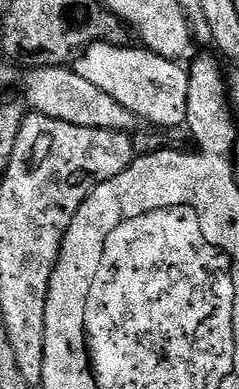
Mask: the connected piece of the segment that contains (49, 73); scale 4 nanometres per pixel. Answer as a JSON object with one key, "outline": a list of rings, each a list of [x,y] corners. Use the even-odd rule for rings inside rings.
{"outline":[[[33,68],[25,73],[28,74],[24,77],[23,100],[29,110],[50,119],[58,119],[62,123],[74,123],[74,127],[94,127],[119,133],[128,133],[137,128],[138,118],[133,113],[126,111],[116,99],[94,87],[94,83],[82,79],[82,75],[78,75],[75,68]]]}

